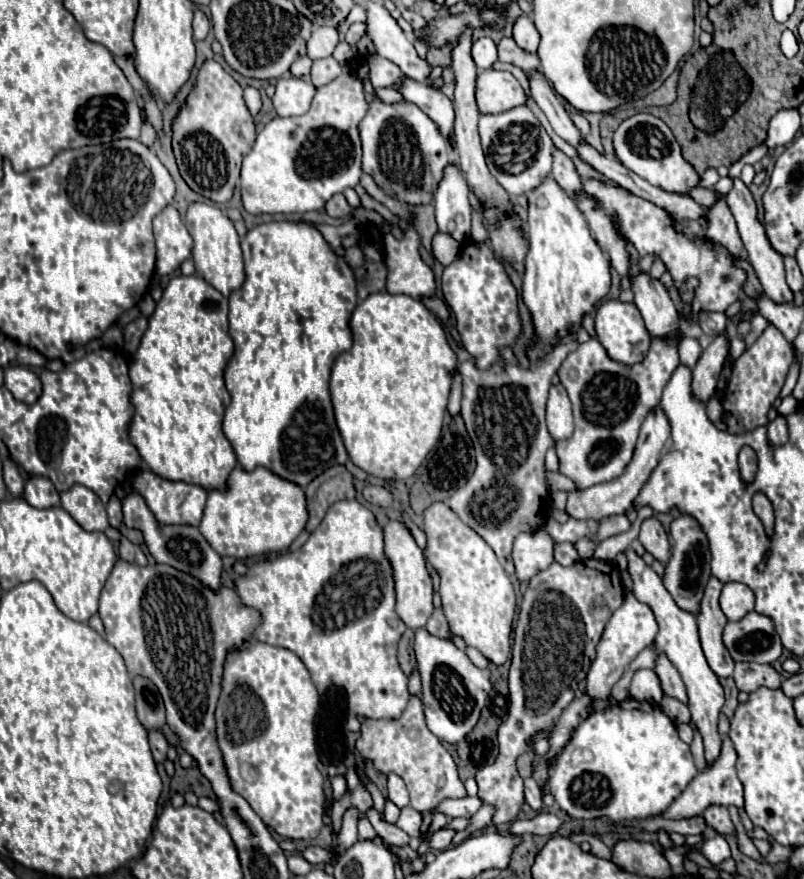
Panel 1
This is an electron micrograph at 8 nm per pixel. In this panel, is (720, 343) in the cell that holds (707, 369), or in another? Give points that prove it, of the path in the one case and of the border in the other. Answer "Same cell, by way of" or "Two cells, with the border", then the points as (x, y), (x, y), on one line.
Same cell, by way of (709, 355)

